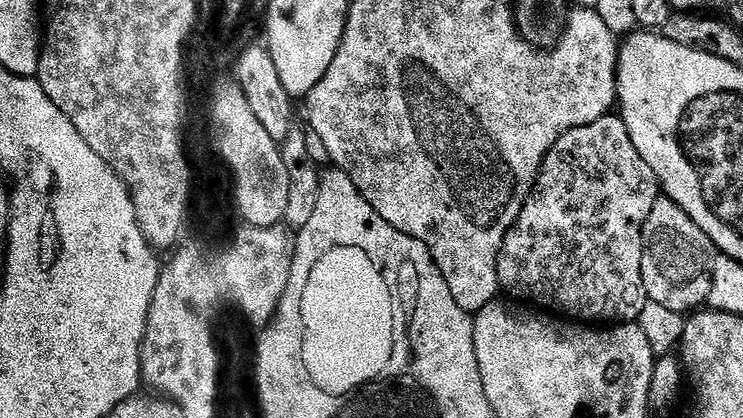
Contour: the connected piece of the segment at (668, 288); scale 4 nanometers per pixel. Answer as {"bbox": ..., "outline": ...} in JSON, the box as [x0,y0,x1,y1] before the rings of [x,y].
{"bbox":[642,195,718,314],"outline":[[[659,195],[654,202],[654,210],[650,210],[650,218],[646,218],[644,227],[644,245],[642,246],[642,282],[646,286],[649,301],[666,306],[668,310],[681,314],[691,314],[701,306],[709,303],[712,294],[712,275],[718,259],[718,250],[706,234],[694,223],[694,218],[682,210],[671,198]]]}

